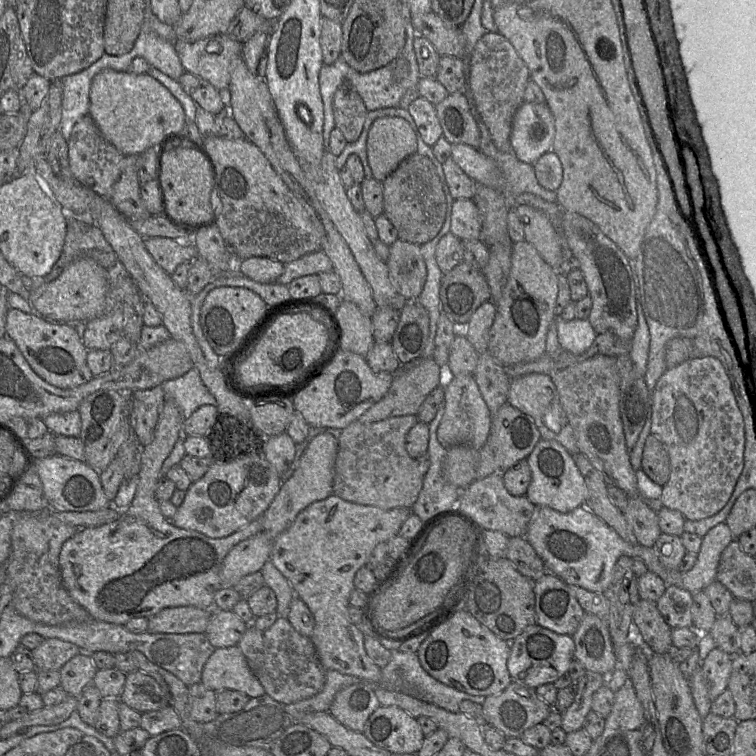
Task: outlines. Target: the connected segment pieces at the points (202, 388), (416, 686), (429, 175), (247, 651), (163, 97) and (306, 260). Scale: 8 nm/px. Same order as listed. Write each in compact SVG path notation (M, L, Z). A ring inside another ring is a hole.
M196 368L184 375L166 381L163 385L165 399L173 400L180 408L184 419L189 418L203 405L215 405L216 400L201 380Z
M391 651L389 663L381 668L381 677L379 686L388 691L401 692L422 701L432 703L449 712L459 712L459 703L463 700L469 700L482 705L484 696L474 696L461 692L453 687L449 687L430 676L421 666L416 653L402 653L400 651Z
M417 133L417 151L402 160L381 182L383 188L383 215L397 231L398 239L422 244L431 237L442 238L450 232L450 195L442 172L442 165Z
M278 617L266 630L248 626L237 645L265 694L282 705L308 699L319 693L325 684L325 669L313 643L309 637L298 633L287 618Z
M104 69L91 81L88 115L102 136L125 156L138 156L184 126L184 110L176 98L151 75Z
M322 250L306 254L294 261L283 263L284 270L275 282L288 285L292 280L310 274L321 274L332 270L329 258Z

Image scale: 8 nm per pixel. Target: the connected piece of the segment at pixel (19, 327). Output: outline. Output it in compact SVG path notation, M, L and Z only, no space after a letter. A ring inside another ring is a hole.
M9 309L5 330L6 336L14 341L31 369L50 385L70 389L83 385L93 378L86 363L88 350L72 327L46 318L38 318L20 310Z

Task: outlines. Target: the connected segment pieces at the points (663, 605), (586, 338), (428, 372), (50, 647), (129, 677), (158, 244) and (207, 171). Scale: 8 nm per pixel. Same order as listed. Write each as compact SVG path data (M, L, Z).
M667 585L664 594L656 602L666 623L673 629L692 627L693 593L675 585Z
M562 313L557 316L556 331L560 348L573 354L585 352L597 334L588 319L563 320Z
M420 358L411 364L403 364L396 372L393 373L392 384L384 397L374 404L370 409L368 409L356 421L363 423L375 423L393 417L417 415L426 397L438 386L441 386L440 367L433 358Z
M46 638L40 646L32 650L36 671L60 671L81 649L70 642L56 638Z
M142 671L126 674L119 702L141 714L169 706L167 693L158 681Z
M166 237L144 239L145 247L154 261L169 275L183 262L192 262L198 255L190 239L175 240Z
M196 146L168 147L158 160L157 172L157 180L163 195L163 213L173 222L213 222L217 190L213 170L206 155Z

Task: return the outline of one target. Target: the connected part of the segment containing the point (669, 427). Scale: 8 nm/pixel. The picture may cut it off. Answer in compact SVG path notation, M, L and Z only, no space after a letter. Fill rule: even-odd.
M690 358L666 369L651 393L651 434L661 440L670 459L670 476L662 486L661 506L680 512L685 520L702 520L718 513L728 502L743 469L745 434L731 384L717 359Z

